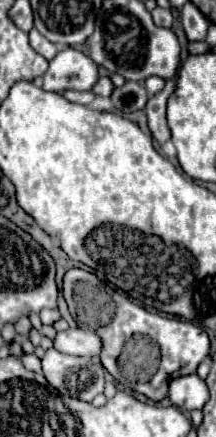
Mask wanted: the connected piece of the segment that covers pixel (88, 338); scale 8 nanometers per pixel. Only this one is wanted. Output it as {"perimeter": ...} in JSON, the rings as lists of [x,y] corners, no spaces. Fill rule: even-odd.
{"perimeter":[[[69,328],[57,332],[53,346],[59,352],[73,354],[73,356],[97,356],[101,350],[101,340],[95,332],[87,332],[83,328]]]}

